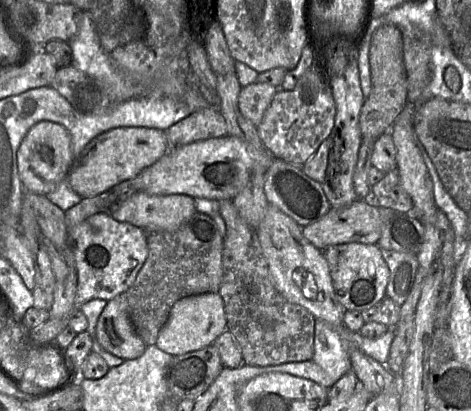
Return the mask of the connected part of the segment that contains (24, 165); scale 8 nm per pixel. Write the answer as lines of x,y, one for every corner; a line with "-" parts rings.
52,121
36,123
23,139
17,152
18,173
26,192
47,195
68,177
75,157
69,131

